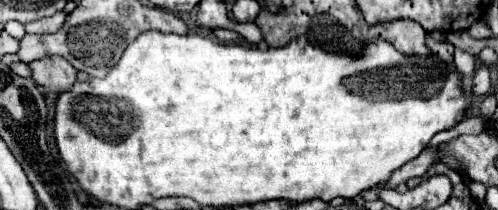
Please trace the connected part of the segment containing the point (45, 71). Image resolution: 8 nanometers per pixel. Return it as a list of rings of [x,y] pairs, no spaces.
[[[46,56],[30,64],[32,78],[48,92],[64,92],[76,82],[76,68],[62,56]]]

